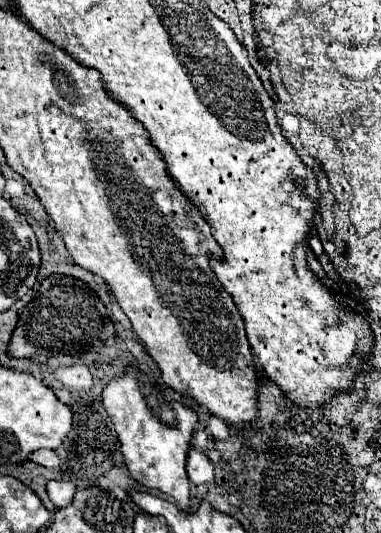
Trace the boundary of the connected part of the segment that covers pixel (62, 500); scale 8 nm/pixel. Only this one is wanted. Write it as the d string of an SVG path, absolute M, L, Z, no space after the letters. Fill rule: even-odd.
M50 480L46 488L48 488L48 496L50 496L50 500L56 508L68 506L72 502L74 492L76 492L76 486L72 482L54 482L54 480Z

